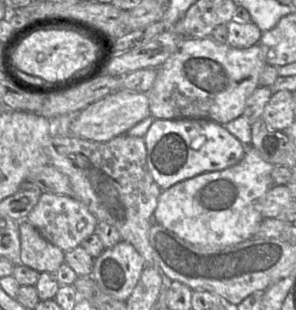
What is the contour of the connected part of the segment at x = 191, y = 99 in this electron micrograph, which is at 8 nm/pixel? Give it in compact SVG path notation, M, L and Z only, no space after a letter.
M210 37L185 38L181 46L157 68L157 76L147 93L151 116L156 119L209 119L221 125L242 115L247 99L259 87L259 77L267 65L264 49L257 43L248 48L233 48Z

